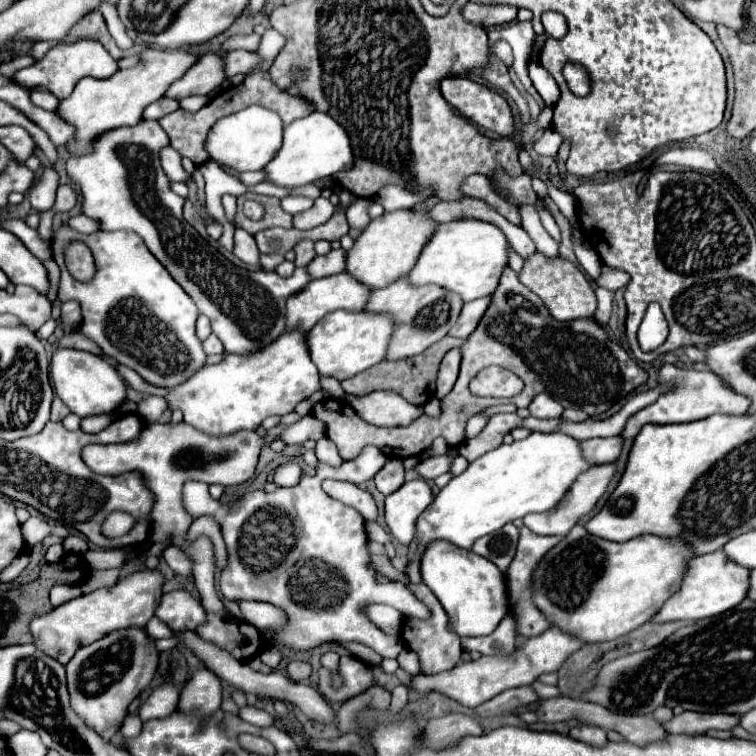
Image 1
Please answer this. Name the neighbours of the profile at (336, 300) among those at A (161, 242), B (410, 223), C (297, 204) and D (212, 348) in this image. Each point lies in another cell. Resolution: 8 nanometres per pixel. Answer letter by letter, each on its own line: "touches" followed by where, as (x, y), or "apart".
A: touches (286, 301)
B: touches (358, 279)
C: apart
D: apart

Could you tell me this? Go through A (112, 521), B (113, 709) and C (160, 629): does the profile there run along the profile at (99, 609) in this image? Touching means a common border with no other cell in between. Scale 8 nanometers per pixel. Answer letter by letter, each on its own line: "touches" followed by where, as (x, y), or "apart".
A: apart
B: touches (102, 637)
C: touches (148, 621)

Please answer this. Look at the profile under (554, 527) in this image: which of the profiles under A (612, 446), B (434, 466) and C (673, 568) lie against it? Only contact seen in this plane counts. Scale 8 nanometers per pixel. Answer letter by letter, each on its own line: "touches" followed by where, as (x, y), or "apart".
A: touches (603, 464)
B: apart
C: touches (571, 528)

